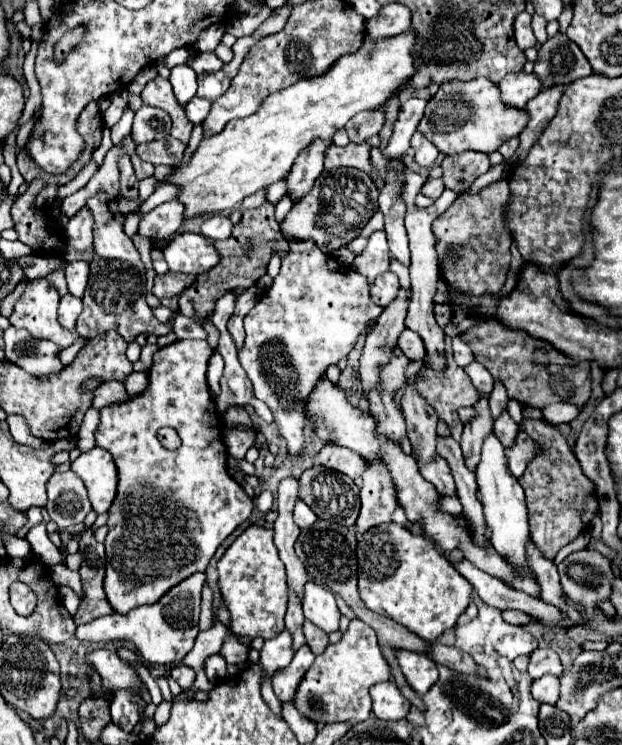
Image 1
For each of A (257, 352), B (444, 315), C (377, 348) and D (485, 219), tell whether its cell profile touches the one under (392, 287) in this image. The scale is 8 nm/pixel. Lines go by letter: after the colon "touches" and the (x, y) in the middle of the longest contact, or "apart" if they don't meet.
A: touches (372, 299)
B: apart
C: touches (393, 298)
D: apart

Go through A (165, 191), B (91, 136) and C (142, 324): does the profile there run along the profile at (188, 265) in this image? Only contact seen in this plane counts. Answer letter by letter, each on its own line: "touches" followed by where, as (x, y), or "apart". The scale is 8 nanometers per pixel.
A: apart
B: apart
C: apart

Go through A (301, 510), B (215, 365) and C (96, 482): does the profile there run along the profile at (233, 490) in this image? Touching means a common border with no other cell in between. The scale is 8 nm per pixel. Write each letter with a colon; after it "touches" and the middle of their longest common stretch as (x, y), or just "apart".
A: apart
B: touches (206, 372)
C: touches (116, 470)

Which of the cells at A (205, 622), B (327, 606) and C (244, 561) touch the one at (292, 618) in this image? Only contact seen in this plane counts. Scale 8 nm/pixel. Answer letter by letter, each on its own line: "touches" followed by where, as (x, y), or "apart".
A: apart
B: touches (303, 612)
C: touches (286, 609)

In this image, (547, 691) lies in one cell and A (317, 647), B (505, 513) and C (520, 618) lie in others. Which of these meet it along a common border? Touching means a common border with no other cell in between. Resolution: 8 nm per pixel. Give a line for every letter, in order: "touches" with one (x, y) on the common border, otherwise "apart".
A: apart
B: apart
C: apart

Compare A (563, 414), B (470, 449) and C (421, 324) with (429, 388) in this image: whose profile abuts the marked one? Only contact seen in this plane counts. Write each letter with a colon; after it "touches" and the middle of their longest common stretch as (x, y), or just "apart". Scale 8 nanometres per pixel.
A: apart
B: touches (461, 433)
C: touches (445, 359)

